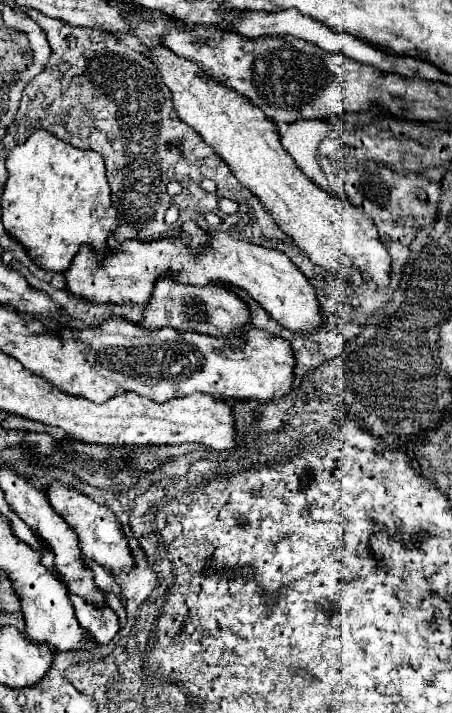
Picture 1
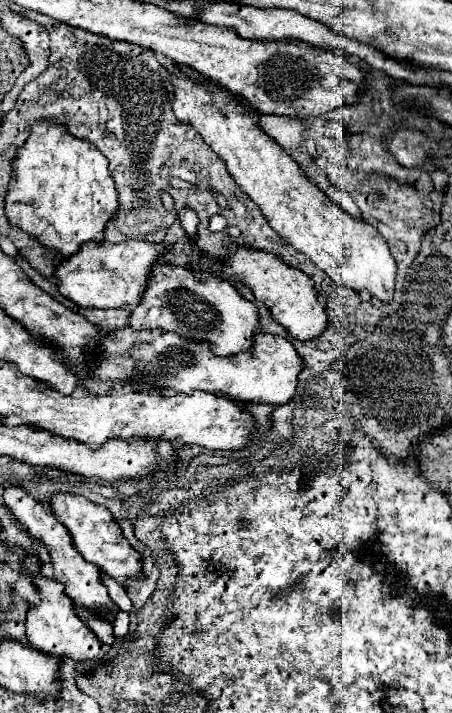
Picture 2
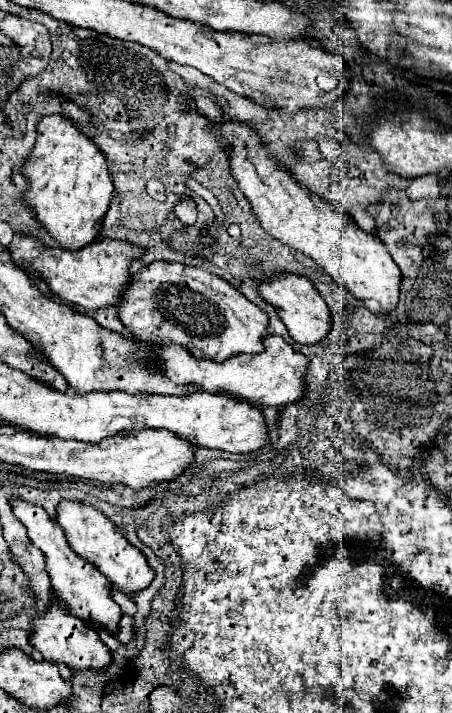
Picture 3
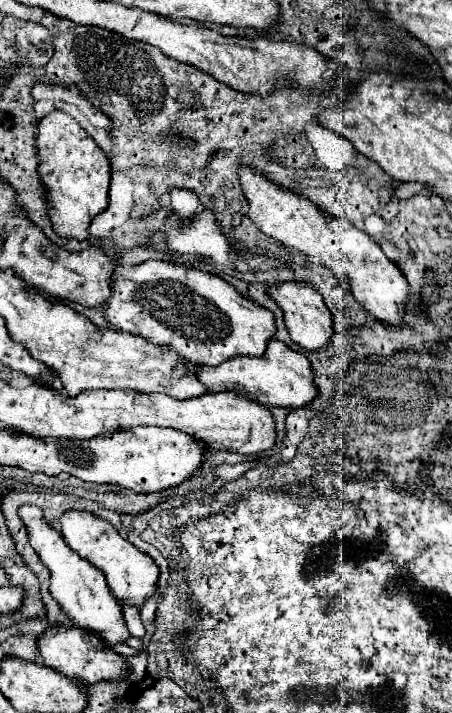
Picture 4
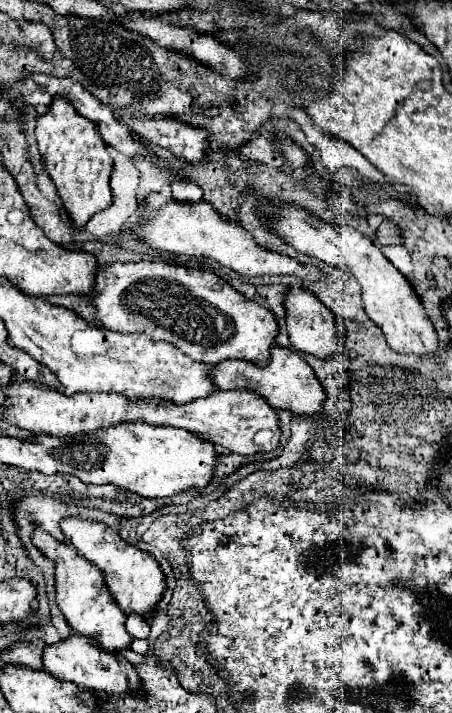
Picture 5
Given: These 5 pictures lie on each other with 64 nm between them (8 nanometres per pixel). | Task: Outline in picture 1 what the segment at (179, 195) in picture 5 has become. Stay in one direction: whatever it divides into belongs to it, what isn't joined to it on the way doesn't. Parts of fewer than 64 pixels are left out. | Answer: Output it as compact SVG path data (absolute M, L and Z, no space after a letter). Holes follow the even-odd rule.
M184 222L180 234L174 238L156 242L126 240L112 256L106 256L102 264L90 246L82 246L64 276L70 292L98 304L144 304L150 300L156 280L162 276L172 276L176 282L196 286L210 282L238 286L266 308L278 324L284 324L284 328L292 332L314 332L322 324L312 284L286 254L238 240L228 232L210 236L196 222Z

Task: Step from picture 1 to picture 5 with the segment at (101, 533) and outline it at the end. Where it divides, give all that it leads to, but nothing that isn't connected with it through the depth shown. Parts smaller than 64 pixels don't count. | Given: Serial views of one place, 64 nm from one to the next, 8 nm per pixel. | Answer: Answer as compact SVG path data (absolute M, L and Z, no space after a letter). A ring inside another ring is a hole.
M64 518L60 522L60 528L68 544L72 544L80 556L84 556L88 562L92 562L104 572L104 580L110 594L126 614L136 612L140 616L150 616L154 612L162 592L166 590L166 578L154 556L128 544L120 538L116 530L102 522L92 522L86 518Z

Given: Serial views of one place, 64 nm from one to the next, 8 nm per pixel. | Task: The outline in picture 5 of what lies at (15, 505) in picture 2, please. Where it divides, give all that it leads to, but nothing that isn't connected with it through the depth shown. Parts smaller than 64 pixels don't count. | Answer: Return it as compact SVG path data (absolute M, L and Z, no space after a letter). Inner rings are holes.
M36 528L32 532L32 542L42 552L42 556L46 556L48 560L54 562L56 604L62 610L62 614L66 616L72 630L82 636L94 638L104 650L110 650L110 652L130 648L132 636L124 628L126 614L120 610L116 600L112 600L112 594L108 592L108 586L104 584L104 574L94 564L90 564L88 560L78 556L78 552L72 546L58 542L52 534L44 532L42 528Z

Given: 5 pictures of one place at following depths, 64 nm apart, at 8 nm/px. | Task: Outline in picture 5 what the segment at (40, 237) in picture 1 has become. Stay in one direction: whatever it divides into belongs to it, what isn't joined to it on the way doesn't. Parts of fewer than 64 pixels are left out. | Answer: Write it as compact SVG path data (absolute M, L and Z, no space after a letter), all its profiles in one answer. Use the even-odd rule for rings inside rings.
M56 98L50 110L36 118L36 140L44 160L44 168L56 184L64 210L70 216L72 228L82 230L84 224L100 210L112 204L110 172L114 160L110 158L104 140L98 134L98 126L82 118L68 100Z

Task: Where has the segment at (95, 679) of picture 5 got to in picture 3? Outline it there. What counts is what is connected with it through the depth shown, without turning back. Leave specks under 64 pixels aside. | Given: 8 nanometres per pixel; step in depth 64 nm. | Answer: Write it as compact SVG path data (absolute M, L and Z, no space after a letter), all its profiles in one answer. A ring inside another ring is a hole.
M52 598L52 604L32 622L30 630L30 644L42 652L44 660L54 664L66 664L72 670L102 670L112 662L110 650L102 640L98 638L98 632L94 628L88 628L84 620L72 616L68 608L64 608L64 602L58 598Z

